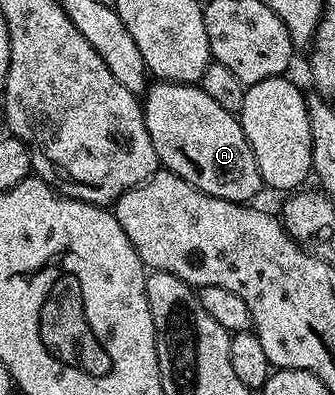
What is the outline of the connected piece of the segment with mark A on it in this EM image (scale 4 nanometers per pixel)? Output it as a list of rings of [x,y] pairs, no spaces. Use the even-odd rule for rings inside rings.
[[[159,80],[148,85],[141,105],[145,128],[162,169],[172,170],[209,196],[230,202],[250,203],[264,189],[243,125],[236,115],[214,102],[202,85]]]

